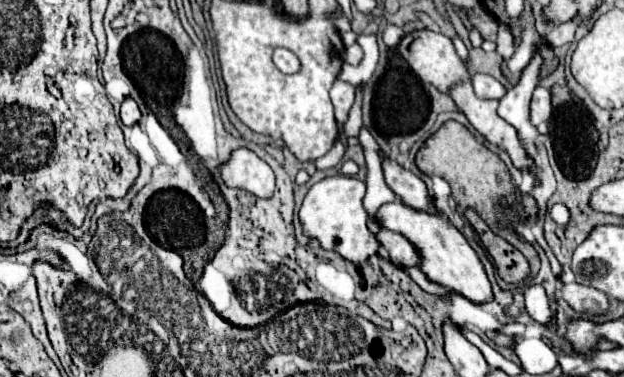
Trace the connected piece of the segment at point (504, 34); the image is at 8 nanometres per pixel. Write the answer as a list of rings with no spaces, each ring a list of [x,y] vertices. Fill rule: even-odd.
[[[499,25],[499,31],[497,31],[497,53],[503,59],[509,59],[513,55],[513,35],[511,35],[507,25]]]

